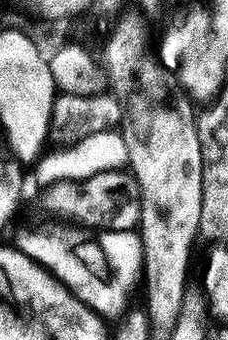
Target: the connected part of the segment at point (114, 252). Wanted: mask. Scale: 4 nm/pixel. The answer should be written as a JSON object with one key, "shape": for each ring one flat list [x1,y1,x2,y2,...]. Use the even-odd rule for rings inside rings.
{"shape":[[31,230,28,234,20,236,19,242,17,241,17,248,23,254,28,254,40,266,50,270,53,277,62,286,66,286,69,292,73,292,77,296,77,300,84,302,100,318,119,320,128,313,133,302,131,297,134,296,135,289,138,288,139,290,144,281,142,240,135,230,104,230,98,235,98,238,99,246,87,242,84,246,75,247,70,246,67,242,58,242,57,239,50,238,49,235,42,234,39,230]]}

